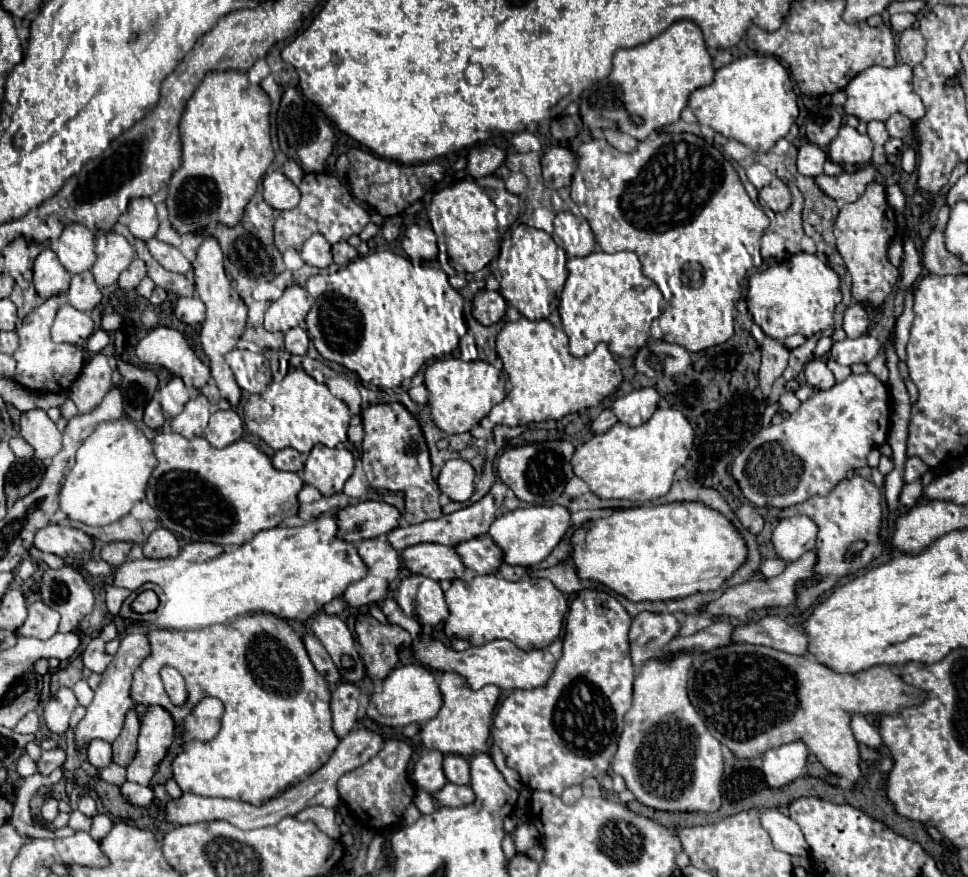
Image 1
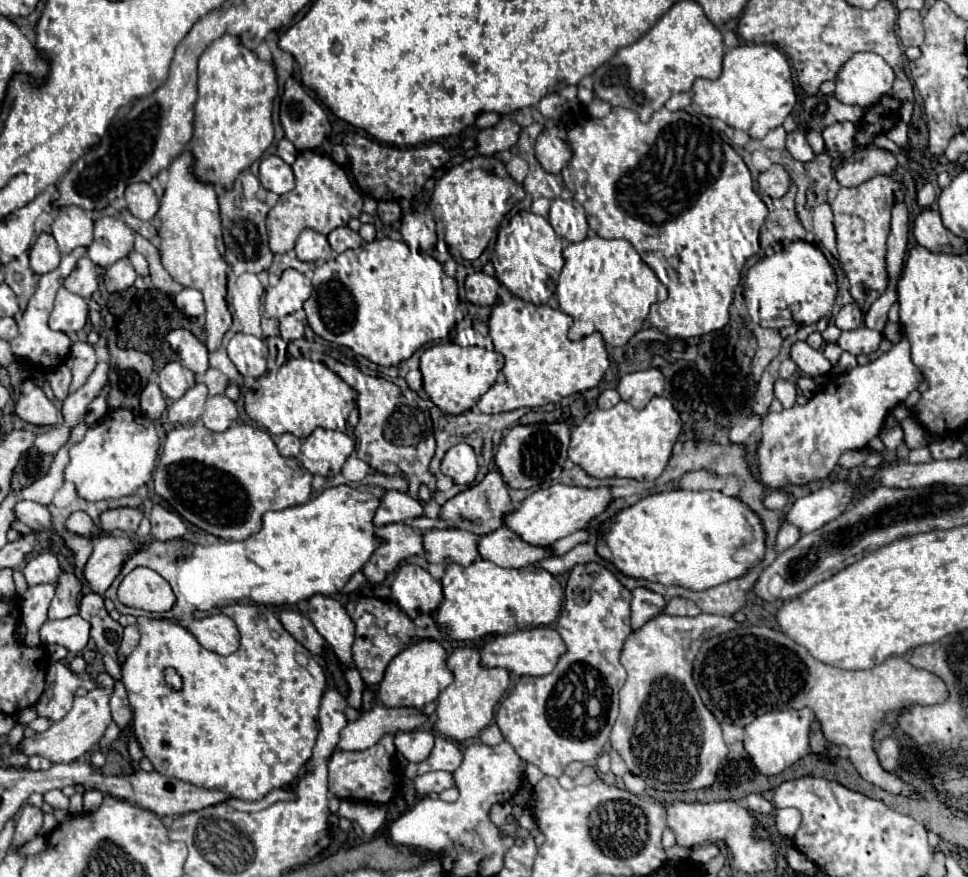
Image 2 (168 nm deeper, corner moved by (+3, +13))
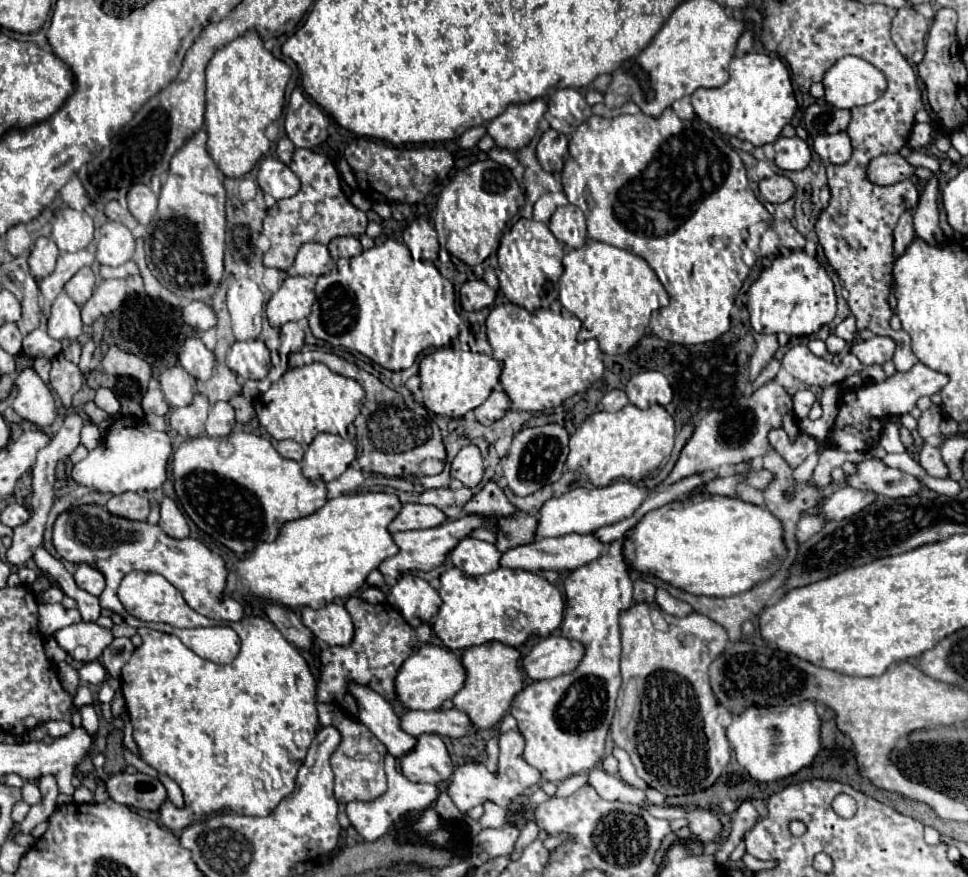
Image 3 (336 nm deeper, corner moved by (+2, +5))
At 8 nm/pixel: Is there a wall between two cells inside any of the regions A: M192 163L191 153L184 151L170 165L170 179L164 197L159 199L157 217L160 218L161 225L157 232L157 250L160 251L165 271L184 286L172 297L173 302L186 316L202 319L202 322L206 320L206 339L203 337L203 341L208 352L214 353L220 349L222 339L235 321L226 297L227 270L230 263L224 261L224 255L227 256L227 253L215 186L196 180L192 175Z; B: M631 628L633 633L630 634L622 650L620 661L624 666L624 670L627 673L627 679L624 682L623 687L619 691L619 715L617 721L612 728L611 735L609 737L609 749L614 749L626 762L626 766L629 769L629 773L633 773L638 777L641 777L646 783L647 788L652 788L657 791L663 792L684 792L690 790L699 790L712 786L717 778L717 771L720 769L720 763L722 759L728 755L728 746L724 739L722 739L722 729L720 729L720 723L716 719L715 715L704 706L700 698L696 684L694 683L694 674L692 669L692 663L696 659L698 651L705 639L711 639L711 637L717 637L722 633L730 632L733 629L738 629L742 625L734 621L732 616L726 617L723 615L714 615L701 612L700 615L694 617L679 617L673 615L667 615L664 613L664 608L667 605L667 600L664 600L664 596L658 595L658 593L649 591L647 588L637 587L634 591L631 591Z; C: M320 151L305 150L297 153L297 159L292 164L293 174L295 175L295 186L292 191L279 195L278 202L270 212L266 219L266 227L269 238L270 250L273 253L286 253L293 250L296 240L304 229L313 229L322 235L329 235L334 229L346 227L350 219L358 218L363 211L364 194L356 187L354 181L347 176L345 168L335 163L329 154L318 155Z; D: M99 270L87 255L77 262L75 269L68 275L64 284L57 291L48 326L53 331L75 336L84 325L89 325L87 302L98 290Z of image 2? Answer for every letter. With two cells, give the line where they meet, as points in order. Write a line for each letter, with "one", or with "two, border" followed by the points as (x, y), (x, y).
A: two, border (184, 287), (186, 285), (191, 286), (201, 293), (204, 304), (202, 318)
B: two, border (663, 612), (659, 612), (633, 631)
C: one
D: two, border (62, 286), (75, 294), (87, 301)

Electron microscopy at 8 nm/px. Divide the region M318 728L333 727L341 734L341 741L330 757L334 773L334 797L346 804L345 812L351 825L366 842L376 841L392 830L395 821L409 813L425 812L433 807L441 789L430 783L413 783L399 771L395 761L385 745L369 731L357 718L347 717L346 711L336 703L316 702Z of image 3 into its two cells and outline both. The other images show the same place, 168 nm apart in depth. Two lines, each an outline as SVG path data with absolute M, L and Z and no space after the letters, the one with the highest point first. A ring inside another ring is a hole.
M316 702L318 728L333 727L341 734L341 741L330 757L334 773L334 797L340 803L371 801L387 791L387 779L383 759L387 748L357 718L347 717L346 711L336 703Z
M389 752L385 755L383 763L387 779L387 791L371 801L350 801L346 804L345 812L351 825L366 842L376 841L380 839L379 837L386 835L387 831L395 827L393 823L401 815L409 813L409 811L417 811L416 814L419 814L433 807L434 802L438 799L438 794L441 792L439 785L413 783L413 781L405 778L402 772L399 771L397 761Z

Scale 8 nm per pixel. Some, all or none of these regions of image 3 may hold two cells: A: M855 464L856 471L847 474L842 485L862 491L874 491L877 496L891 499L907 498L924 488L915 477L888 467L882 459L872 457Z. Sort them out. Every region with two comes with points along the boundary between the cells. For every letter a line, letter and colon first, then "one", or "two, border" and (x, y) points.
A: one

